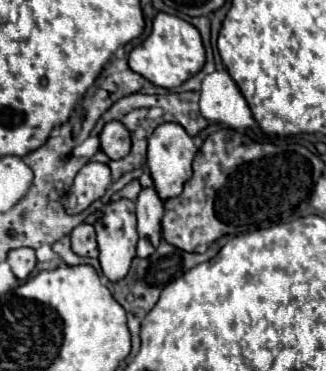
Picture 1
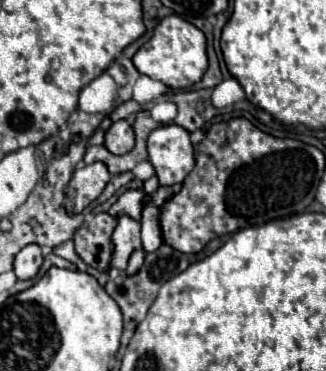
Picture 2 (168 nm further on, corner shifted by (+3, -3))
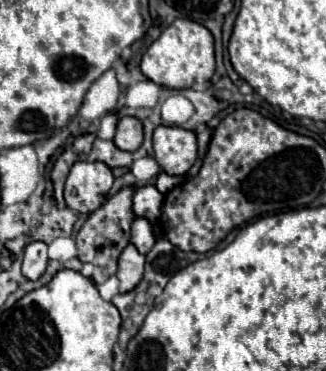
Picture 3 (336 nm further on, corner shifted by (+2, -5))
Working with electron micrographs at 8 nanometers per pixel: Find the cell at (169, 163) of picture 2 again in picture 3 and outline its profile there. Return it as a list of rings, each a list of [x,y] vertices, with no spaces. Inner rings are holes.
[[[159,126],[153,132],[155,160],[169,176],[183,176],[197,158],[195,132],[179,126]]]

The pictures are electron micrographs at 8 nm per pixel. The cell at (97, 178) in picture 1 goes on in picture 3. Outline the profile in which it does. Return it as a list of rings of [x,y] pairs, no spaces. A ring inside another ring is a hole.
[[[75,162],[65,180],[65,202],[79,214],[91,214],[103,202],[113,184],[111,168],[103,162]]]

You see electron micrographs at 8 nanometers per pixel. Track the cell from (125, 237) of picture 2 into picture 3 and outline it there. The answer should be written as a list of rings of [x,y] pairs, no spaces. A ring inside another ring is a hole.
[[[137,218],[137,220],[131,224],[131,238],[129,238],[129,242],[131,242],[141,254],[147,254],[147,250],[151,250],[151,246],[155,244],[155,236],[153,236],[151,224],[149,224],[145,218]]]

